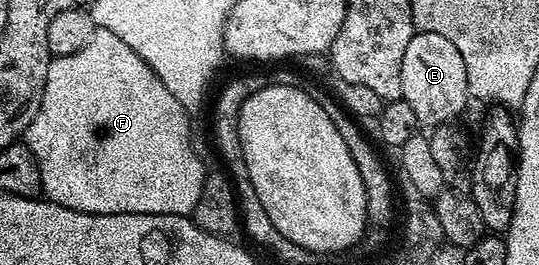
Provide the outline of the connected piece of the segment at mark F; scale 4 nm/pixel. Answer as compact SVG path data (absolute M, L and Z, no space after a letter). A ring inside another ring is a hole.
M98 28L94 32L94 36L90 36L90 40L86 40L86 44L82 44L82 48L61 58L53 57L52 61L48 63L42 104L38 108L38 116L34 116L34 120L28 126L26 145L30 152L34 152L34 156L38 160L43 197L62 208L70 208L74 212L83 214L191 215L198 204L198 196L202 196L206 169L204 170L203 160L196 155L196 150L192 147L192 126L188 121L190 121L188 111L182 104L178 104L174 92L170 92L170 88L166 88L166 84L153 72L150 64L146 64L146 60L142 60L142 56L138 56L138 52L134 52L134 48L130 48L130 44L126 44L126 40L114 36L114 32Z

